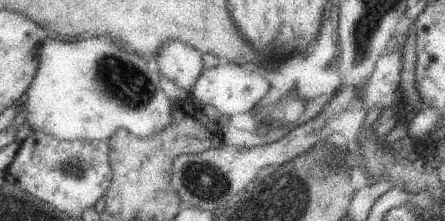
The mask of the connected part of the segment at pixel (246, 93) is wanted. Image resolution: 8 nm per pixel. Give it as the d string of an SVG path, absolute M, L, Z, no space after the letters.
M221 62L215 67L204 68L199 73L198 79L195 79L193 83L193 89L187 93L193 100L197 101L198 107L204 105L211 105L219 113L223 115L235 115L237 113L245 113L245 111L251 111L254 104L267 94L269 88L268 81L262 78L260 75L251 73L240 65L233 62Z

